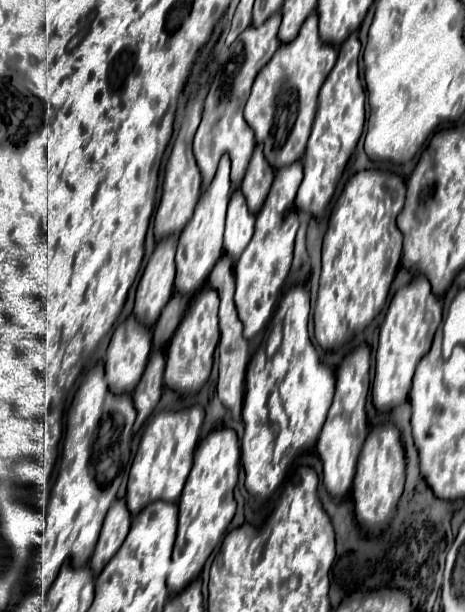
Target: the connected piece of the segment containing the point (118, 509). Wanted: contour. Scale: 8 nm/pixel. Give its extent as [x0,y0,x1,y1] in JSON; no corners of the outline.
[90,499,130,577]

